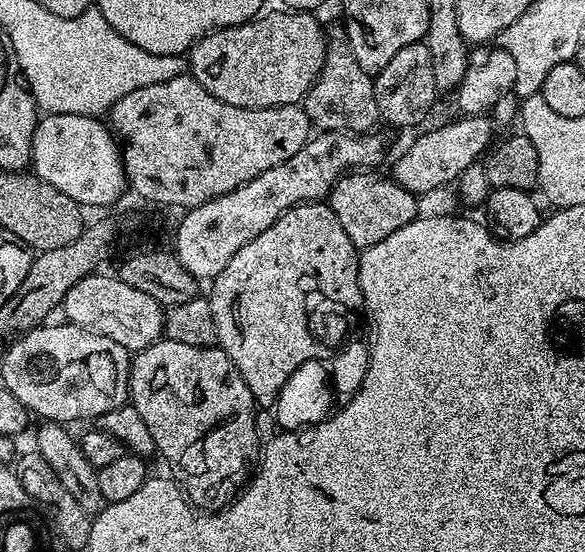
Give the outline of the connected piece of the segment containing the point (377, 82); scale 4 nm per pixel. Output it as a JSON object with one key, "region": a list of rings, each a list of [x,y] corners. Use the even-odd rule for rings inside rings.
{"region":[[[427,43],[402,46],[382,70],[374,76],[374,102],[383,123],[393,124],[396,128],[412,128],[428,116],[432,103],[438,99],[434,82],[434,62],[430,58]]]}

